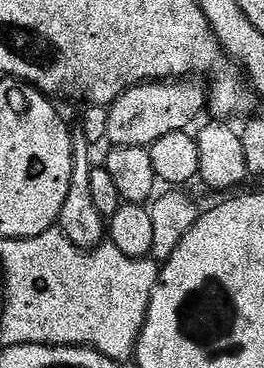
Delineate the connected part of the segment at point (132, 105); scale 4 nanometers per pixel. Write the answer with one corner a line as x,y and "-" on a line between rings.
171,80
162,82
144,82
142,86
134,86
126,90
123,95
109,107
109,132
107,142
112,147
117,146
145,146
150,148
154,142
161,140
161,136
169,136
169,132
187,130
190,122
205,110
205,99
209,90
202,86
199,80

